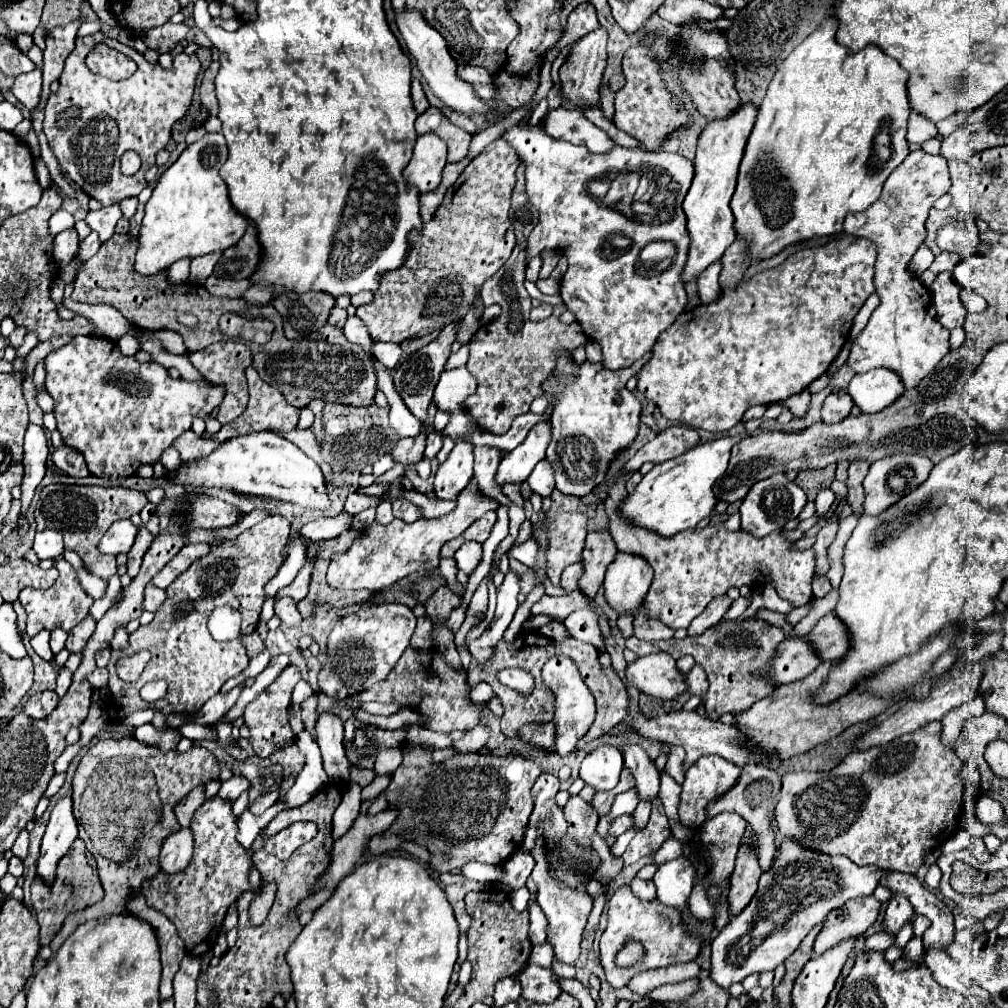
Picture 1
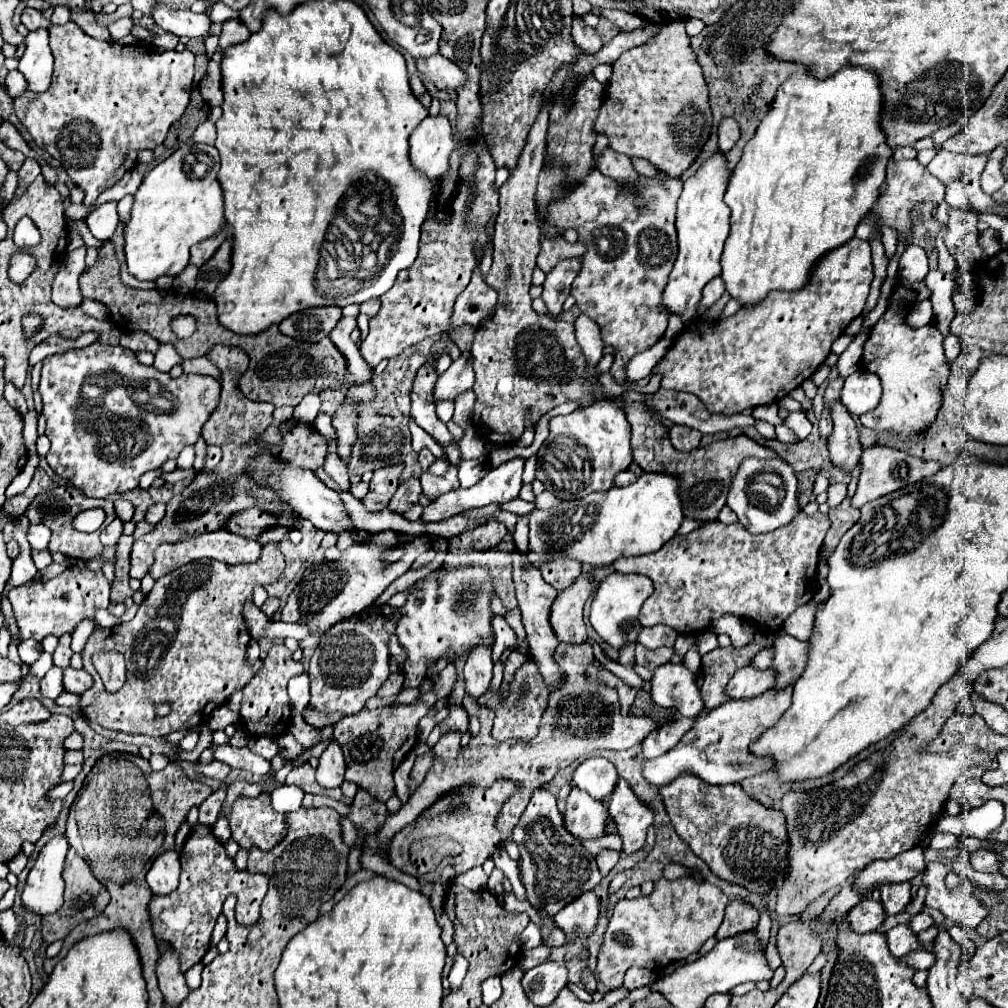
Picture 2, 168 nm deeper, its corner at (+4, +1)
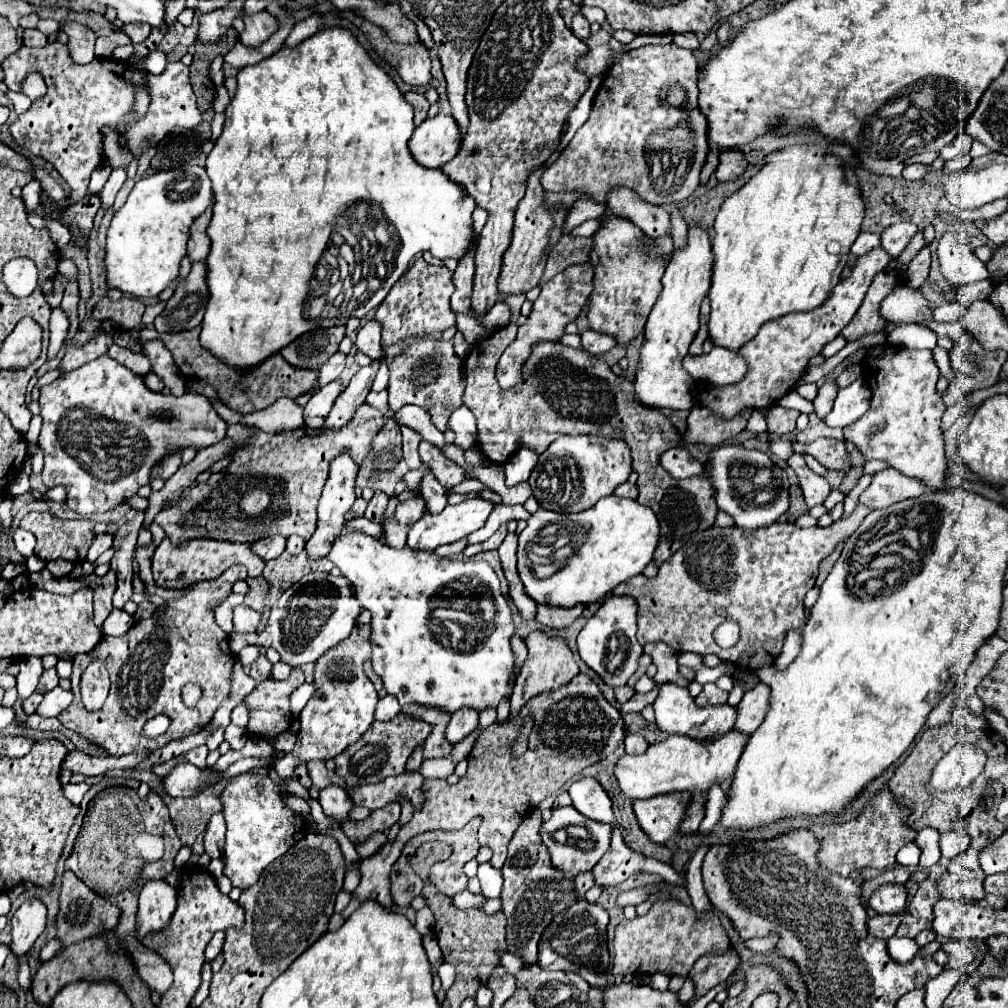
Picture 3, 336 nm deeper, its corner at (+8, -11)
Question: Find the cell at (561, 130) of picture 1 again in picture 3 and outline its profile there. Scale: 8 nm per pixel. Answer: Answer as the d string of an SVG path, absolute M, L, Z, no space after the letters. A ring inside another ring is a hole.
M614 186L608 192L606 206L634 224L638 224L648 236L658 236L658 234L668 234L670 232L670 216L662 206L650 204L640 198L638 192L634 192L628 186Z

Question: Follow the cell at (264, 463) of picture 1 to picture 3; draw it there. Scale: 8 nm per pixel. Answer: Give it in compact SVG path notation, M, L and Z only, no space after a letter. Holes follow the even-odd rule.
M346 526L334 538L328 558L352 582L360 604L372 612L372 666L400 704L418 702L448 712L470 706L480 712L512 694L508 680L514 666L510 648L514 624L492 624L496 610L488 600L496 598L498 590L492 590L492 596L490 590L480 594L476 584L488 586L488 582L460 578L466 570L474 572L466 566L472 560L436 558L432 552L414 552L408 546L396 550ZM458 578L460 582L454 582ZM434 600L450 602L434 606Z

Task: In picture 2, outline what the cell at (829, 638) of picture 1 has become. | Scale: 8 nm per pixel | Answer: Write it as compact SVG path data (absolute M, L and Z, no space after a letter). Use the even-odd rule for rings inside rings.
M780 632L776 636L778 638L774 642L774 660L770 666L776 678L772 690L784 690L792 682L796 682L796 678L802 674L808 660L806 658L808 642L800 642L788 636L786 632Z

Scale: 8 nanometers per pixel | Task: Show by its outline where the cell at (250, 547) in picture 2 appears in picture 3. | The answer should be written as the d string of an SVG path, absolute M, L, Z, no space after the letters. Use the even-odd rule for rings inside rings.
M164 538L160 546L154 552L152 558L152 572L158 586L164 586L164 582L176 582L176 586L188 586L192 582L200 580L212 580L218 578L224 568L244 564L248 568L248 576L260 576L264 568L264 560L252 554L248 544L236 544L236 542L220 542L220 540L196 540L196 542L184 542L180 546L174 546Z

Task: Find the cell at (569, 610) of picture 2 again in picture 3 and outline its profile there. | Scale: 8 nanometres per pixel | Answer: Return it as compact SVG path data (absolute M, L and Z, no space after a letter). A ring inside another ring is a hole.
M534 630L526 636L526 646L528 646L528 660L524 662L524 666L518 674L516 684L514 684L514 692L510 696L510 712L512 714L518 714L520 706L528 698L532 698L532 696L536 696L544 690L560 688L564 682L570 682L578 672L578 664L574 660L574 654L572 654L568 642L562 636L558 636L558 634L550 636L548 632Z

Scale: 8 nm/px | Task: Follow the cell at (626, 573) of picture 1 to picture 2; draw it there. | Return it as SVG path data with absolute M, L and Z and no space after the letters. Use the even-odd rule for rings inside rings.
M612 572L610 576L606 576L600 582L596 598L592 600L592 606L590 606L590 624L596 630L596 634L600 636L600 640L618 652L626 644L636 642L640 628L642 628L638 622L638 612L640 612L644 600L652 594L652 590L654 588L652 588L652 582L648 576L618 574L618 572Z

